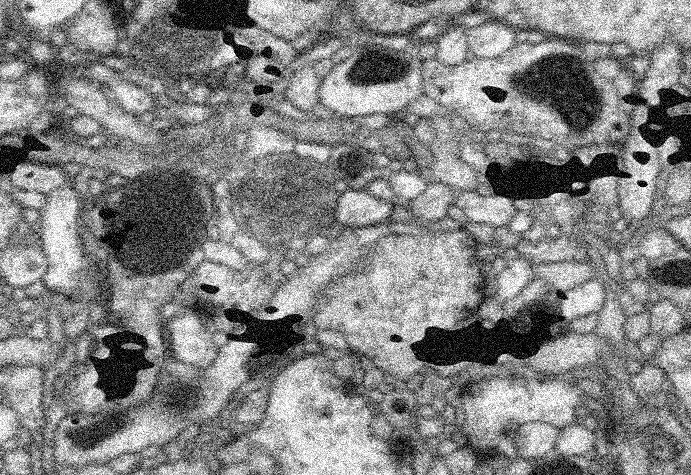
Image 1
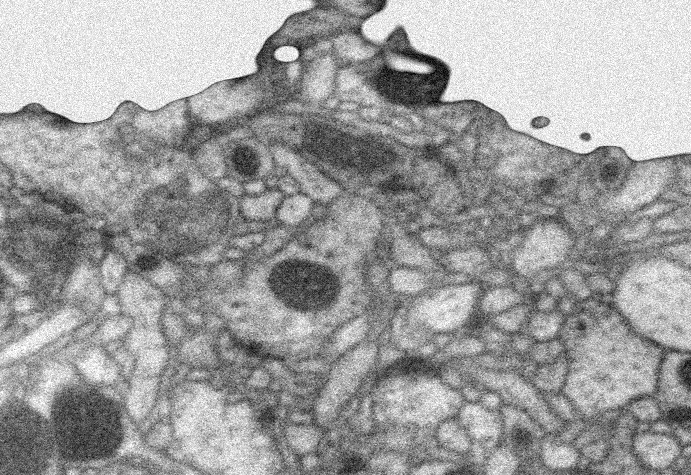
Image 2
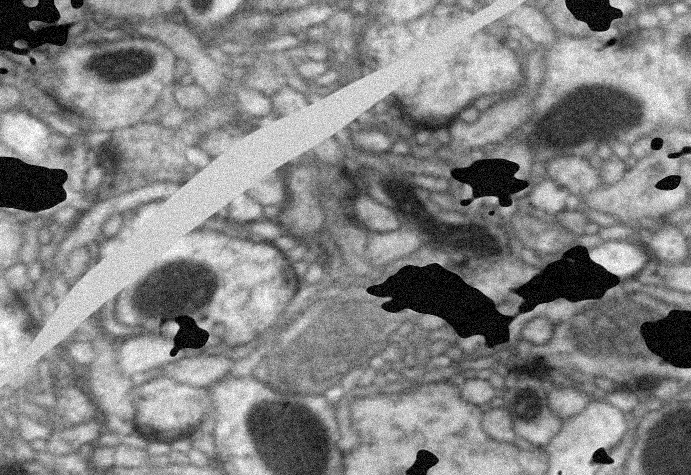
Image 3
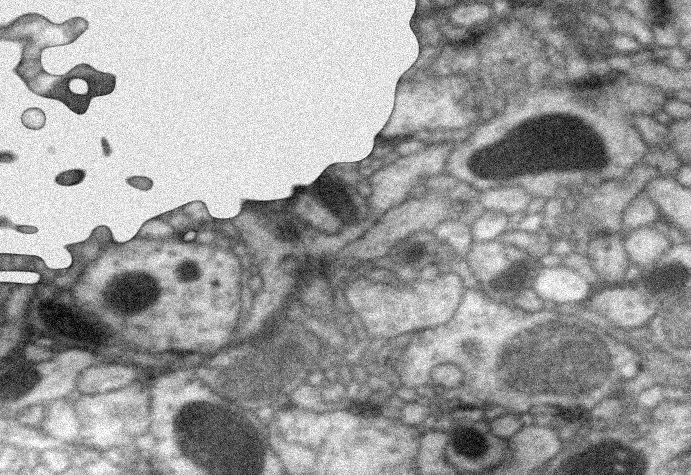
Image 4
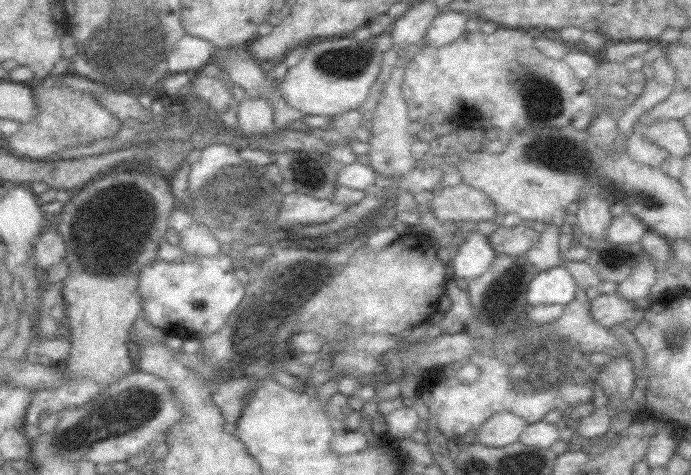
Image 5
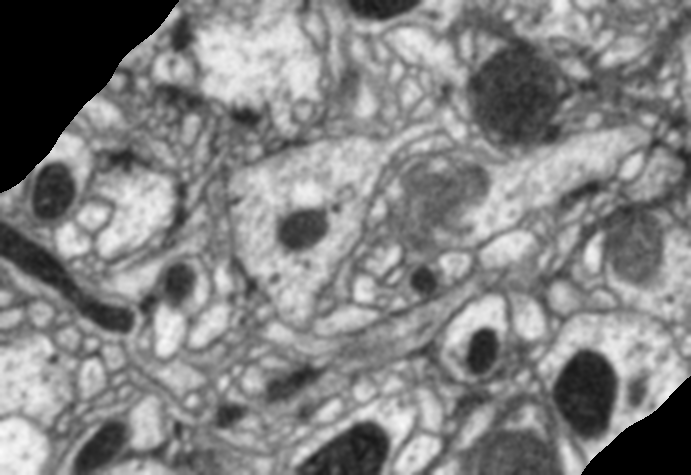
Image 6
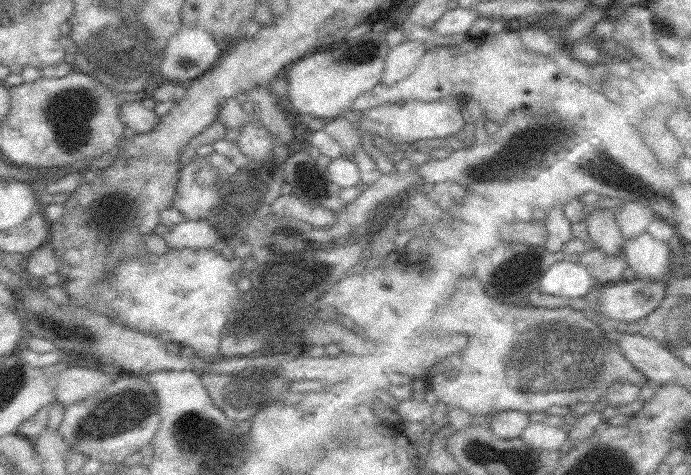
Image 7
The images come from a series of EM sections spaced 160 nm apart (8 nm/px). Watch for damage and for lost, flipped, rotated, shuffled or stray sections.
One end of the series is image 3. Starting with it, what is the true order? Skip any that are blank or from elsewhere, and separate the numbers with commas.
3, 4, 7, 5, 1, 6, 2

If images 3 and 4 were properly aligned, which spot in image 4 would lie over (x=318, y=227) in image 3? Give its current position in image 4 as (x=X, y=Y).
(x=269, y=238)

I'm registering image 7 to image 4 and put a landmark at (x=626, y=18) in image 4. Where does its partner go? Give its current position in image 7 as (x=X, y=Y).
(x=621, y=23)

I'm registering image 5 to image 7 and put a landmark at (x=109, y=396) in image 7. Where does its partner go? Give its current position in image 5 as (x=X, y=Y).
(x=114, y=391)

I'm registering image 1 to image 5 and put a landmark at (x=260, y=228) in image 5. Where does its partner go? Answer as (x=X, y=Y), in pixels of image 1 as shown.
(x=305, y=222)

